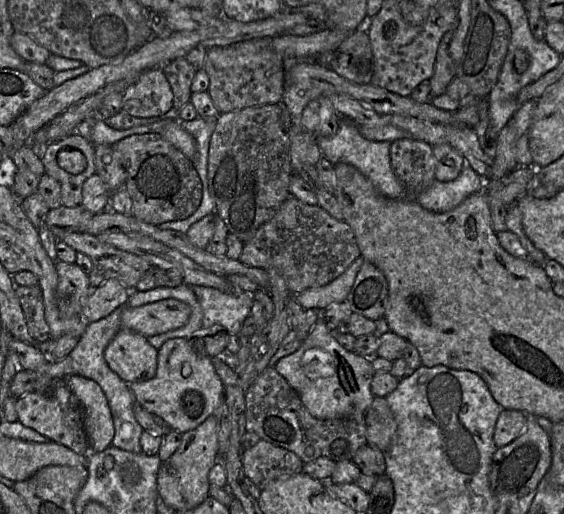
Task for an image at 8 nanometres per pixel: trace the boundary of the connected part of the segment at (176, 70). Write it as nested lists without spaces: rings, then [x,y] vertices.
[[[179,57],[162,66],[162,70],[173,92],[172,112],[179,113],[181,108],[190,101],[191,84],[197,69],[186,60]]]

